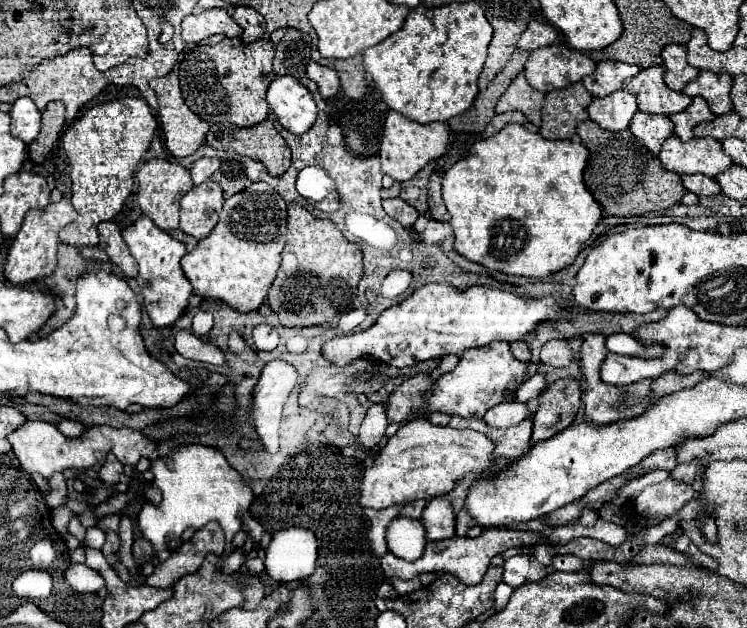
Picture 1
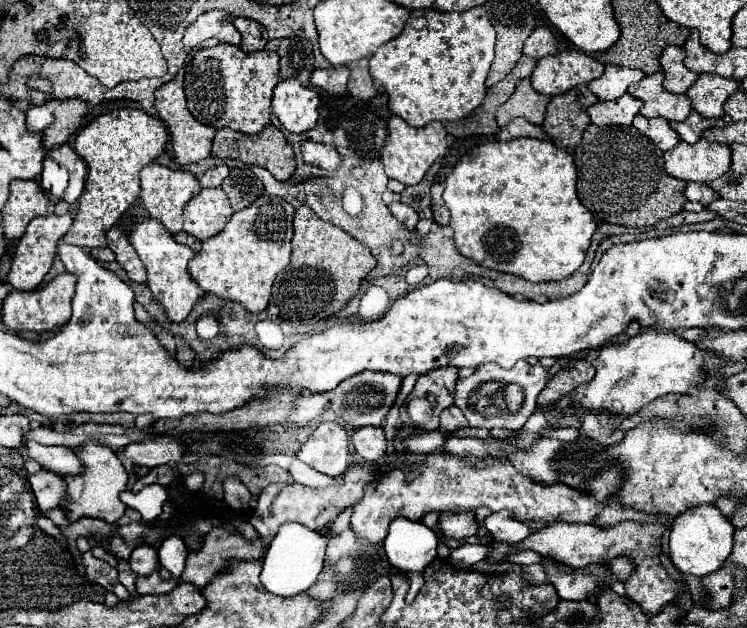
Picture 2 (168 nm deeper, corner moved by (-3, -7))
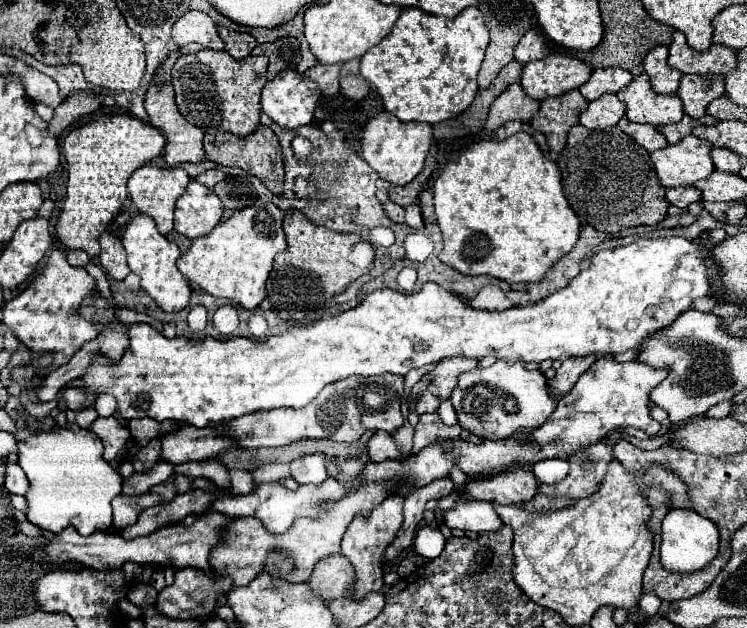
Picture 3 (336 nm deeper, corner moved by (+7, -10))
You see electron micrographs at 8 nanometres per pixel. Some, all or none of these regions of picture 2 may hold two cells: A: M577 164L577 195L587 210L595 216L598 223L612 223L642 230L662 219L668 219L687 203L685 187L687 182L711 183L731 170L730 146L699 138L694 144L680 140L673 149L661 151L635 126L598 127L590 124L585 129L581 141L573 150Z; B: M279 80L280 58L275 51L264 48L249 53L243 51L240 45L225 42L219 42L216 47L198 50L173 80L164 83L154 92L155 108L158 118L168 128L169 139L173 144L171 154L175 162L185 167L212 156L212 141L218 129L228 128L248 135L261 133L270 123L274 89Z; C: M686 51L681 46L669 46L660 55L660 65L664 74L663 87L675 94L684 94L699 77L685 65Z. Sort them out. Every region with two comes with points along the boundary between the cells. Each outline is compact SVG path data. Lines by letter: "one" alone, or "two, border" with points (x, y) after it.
A: two, border (664, 152), (664, 169), (672, 176), (686, 182)
B: two, border (183, 70), (183, 92), (188, 110), (202, 124), (211, 125), (216, 129)
C: one

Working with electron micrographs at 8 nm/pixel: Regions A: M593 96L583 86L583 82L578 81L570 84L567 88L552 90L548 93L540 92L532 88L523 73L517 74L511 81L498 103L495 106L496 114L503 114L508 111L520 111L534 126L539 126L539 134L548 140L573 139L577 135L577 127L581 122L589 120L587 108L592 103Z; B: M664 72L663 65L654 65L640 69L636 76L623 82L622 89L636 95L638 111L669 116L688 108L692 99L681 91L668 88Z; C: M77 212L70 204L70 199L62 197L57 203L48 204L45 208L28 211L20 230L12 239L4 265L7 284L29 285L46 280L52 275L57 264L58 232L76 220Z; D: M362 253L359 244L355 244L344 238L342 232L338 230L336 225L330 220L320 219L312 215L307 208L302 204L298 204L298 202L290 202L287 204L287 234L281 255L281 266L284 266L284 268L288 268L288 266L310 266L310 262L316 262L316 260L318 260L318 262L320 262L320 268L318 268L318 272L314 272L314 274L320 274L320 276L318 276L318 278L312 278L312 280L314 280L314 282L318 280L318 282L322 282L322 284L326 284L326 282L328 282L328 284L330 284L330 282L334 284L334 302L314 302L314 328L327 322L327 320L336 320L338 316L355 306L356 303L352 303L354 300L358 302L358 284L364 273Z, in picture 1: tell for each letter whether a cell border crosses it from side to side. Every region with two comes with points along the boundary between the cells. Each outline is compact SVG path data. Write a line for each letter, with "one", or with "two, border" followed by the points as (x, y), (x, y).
A: two, border (545, 93), (540, 111), (540, 126)
B: one
C: one
D: one

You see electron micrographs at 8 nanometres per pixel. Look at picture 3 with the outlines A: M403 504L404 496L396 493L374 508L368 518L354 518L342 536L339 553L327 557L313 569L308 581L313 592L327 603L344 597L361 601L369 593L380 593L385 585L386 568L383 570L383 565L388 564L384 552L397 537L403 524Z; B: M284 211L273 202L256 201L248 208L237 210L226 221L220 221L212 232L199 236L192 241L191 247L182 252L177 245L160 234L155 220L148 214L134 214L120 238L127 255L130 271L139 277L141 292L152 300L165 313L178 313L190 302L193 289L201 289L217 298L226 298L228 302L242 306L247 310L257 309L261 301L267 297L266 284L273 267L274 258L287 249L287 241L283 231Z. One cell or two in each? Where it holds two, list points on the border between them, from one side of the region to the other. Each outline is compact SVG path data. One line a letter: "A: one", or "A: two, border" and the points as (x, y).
A: two, border (339, 553), (349, 562), (353, 570), (352, 596)
B: two, border (183, 252), (176, 259), (176, 268), (193, 288)

